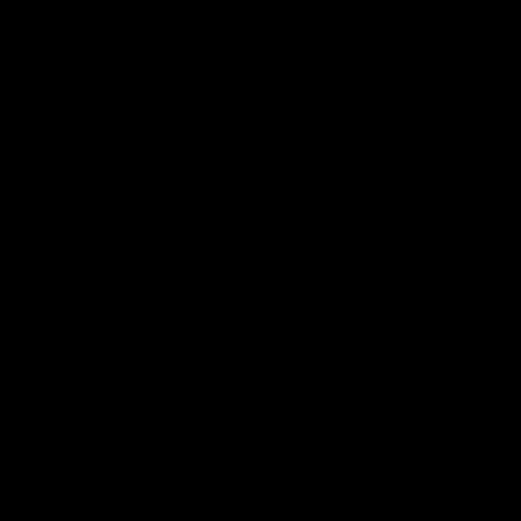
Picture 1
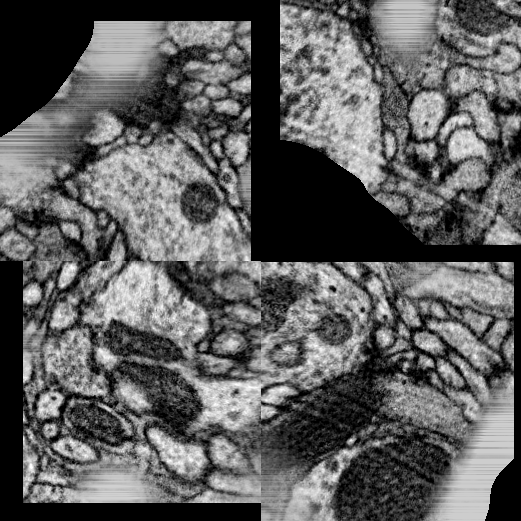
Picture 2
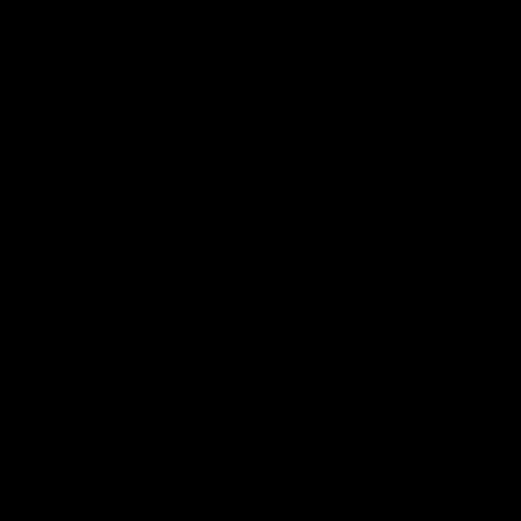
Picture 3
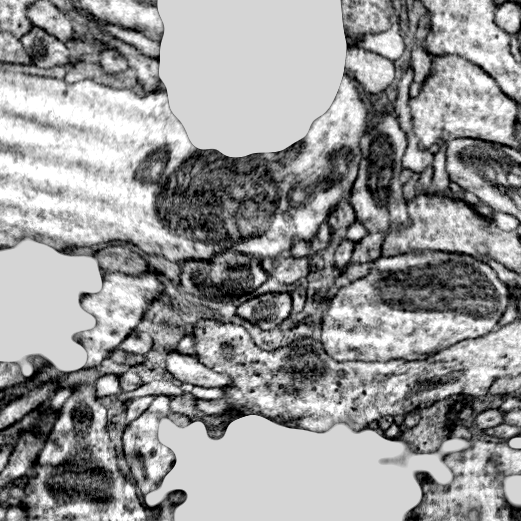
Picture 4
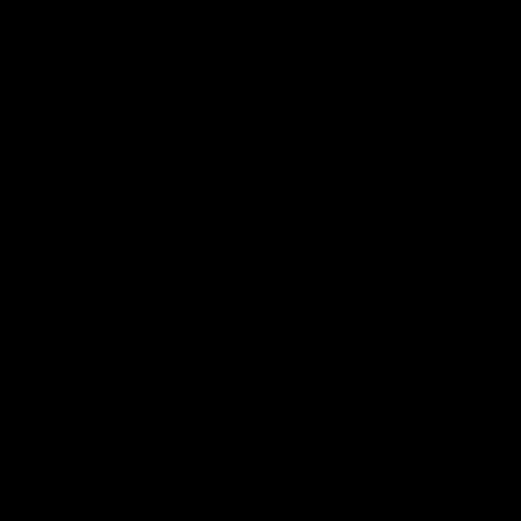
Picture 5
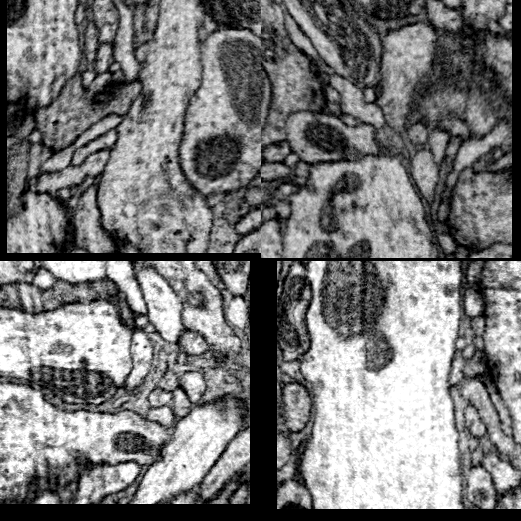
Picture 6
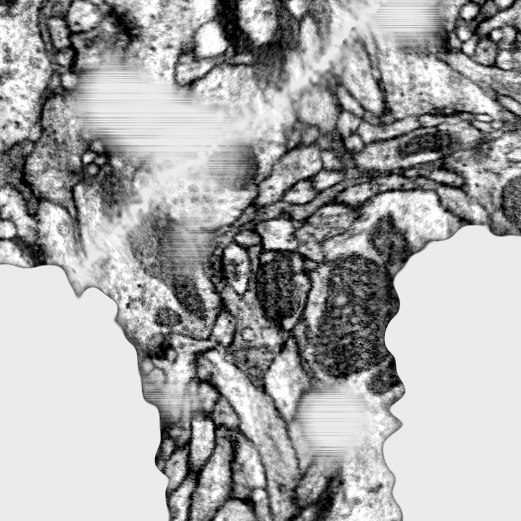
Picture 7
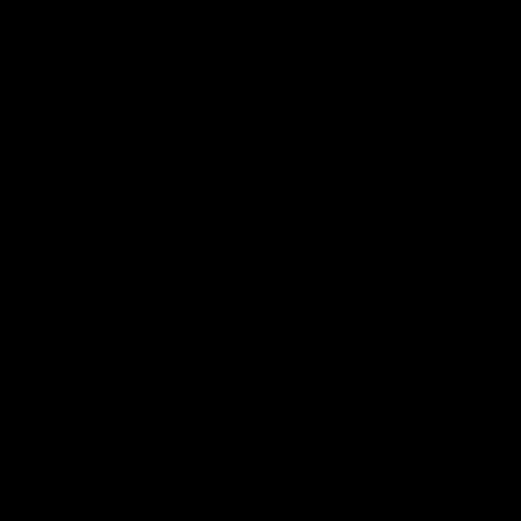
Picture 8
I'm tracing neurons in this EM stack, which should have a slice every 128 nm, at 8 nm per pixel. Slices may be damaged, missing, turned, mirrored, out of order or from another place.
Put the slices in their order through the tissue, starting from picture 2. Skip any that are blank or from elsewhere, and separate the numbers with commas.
2, 7, 4, 6

